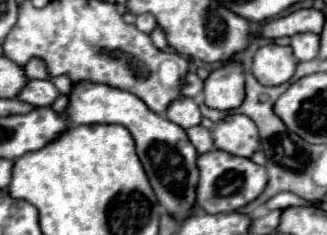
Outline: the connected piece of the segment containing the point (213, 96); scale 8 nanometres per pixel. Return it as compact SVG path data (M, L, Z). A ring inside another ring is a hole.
M226 63L224 67L210 73L204 81L204 103L218 111L238 109L244 101L244 73L236 63Z

